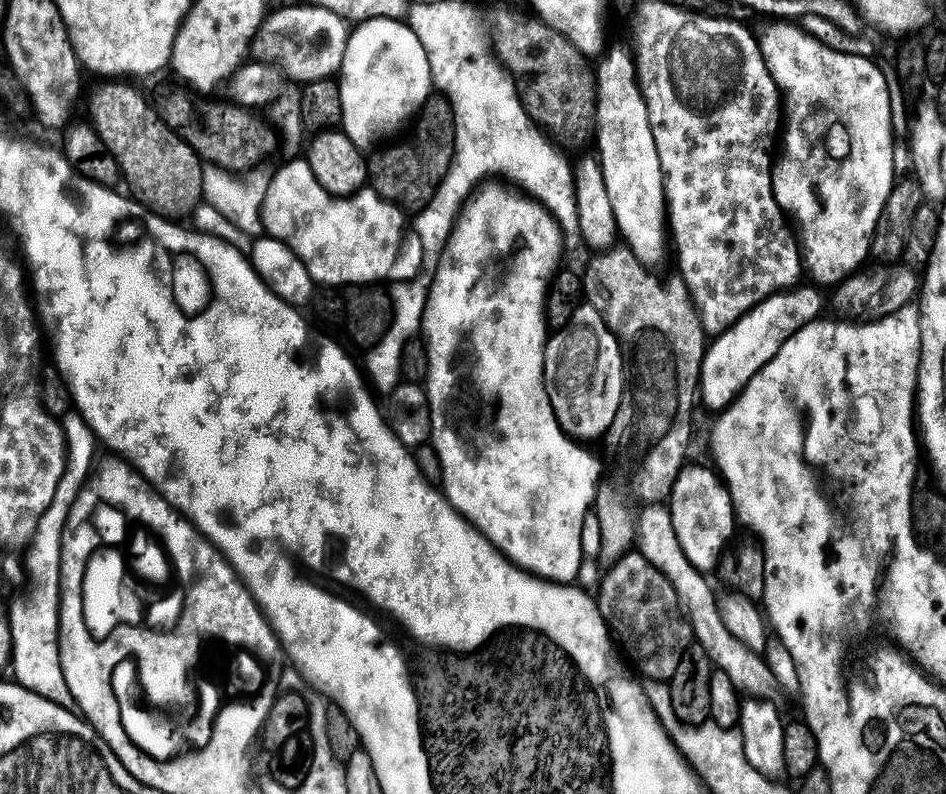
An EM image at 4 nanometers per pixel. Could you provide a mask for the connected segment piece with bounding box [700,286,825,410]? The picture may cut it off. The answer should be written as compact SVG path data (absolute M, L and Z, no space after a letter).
M797 287L795 290L779 293L763 300L758 307L753 308L741 320L736 321L727 332L721 332L715 337L716 340L707 345L704 353L704 362L700 370L700 388L702 389L702 400L705 400L712 408L723 410L744 391L744 388L750 383L768 363L778 354L778 350L794 335L807 324L821 319L824 312L824 296L819 287L812 288Z

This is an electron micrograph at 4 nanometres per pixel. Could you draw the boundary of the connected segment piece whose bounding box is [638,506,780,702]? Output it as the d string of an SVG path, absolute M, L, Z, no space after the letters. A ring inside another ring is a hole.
M649 506L641 511L638 517L638 548L649 562L670 581L678 594L680 603L692 624L695 638L704 638L706 653L719 671L725 672L734 682L737 692L756 701L775 701L780 692L780 684L772 673L772 668L764 664L765 657L749 650L745 644L738 642L730 630L726 630L726 622L722 622L722 614L718 614L716 596L708 585L709 577L699 572L688 560L675 534L672 513L664 506Z

